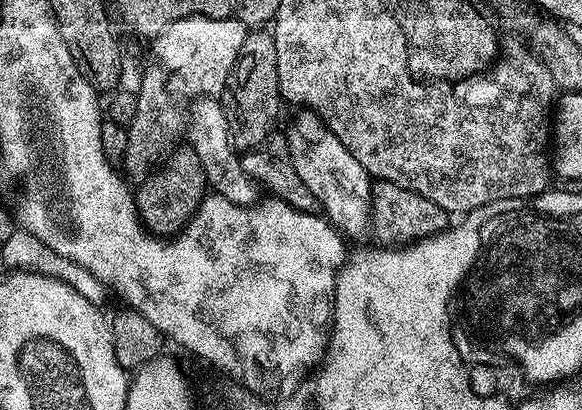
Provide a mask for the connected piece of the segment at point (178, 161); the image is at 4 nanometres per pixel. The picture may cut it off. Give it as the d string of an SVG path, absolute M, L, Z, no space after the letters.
M190 148L183 149L180 149L178 153L166 163L166 166L168 166L165 170L160 169L158 173L145 184L148 185L140 191L138 190L135 194L135 205L139 211L140 219L144 227L146 227L152 235L178 235L180 231L186 229L187 223L190 222L195 213L199 211L199 206L209 193L205 168L201 168L201 160L197 160L194 150Z

